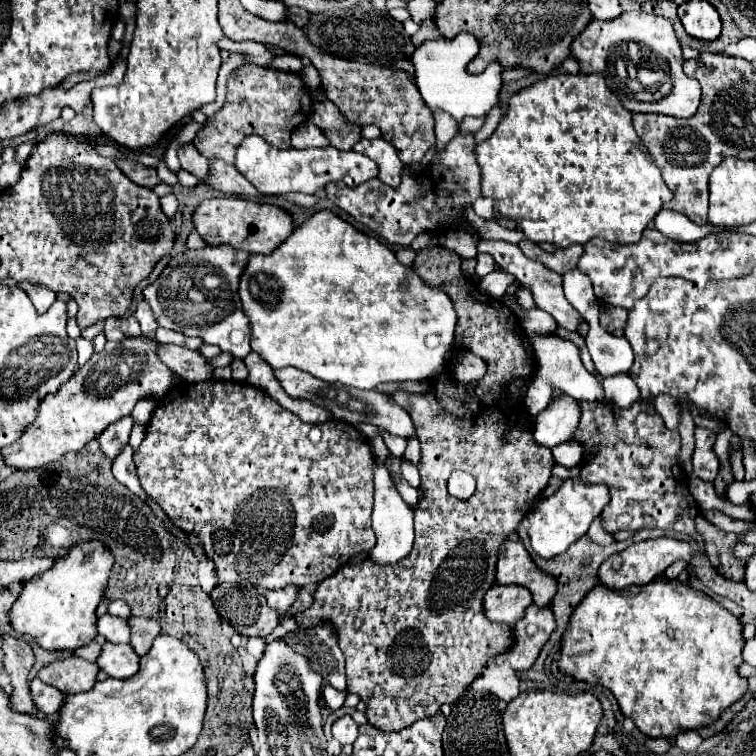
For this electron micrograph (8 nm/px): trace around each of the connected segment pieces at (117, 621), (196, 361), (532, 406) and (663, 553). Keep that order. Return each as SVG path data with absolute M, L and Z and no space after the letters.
M111 614L101 616L97 622L97 628L99 628L99 634L103 634L113 644L127 644L131 638L129 620L119 616L111 616Z
M159 344L159 358L163 358L163 362L185 382L201 382L213 378L211 360L201 356L199 350Z
M511 302L509 306L515 314L525 314L525 316L517 316L517 318L521 322L521 328L525 330L525 334L529 336L529 340L533 344L535 360L537 360L537 378L533 380L533 384L529 386L527 396L525 396L525 408L529 410L529 414L537 416L539 412L543 412L547 408L547 404L551 402L553 388L561 388L567 396L577 398L577 400L603 400L603 386L591 372L585 370L585 366L579 358L579 348L573 342L553 336L553 330L557 330L555 318L543 310L525 312L515 302Z
M655 538L655 540L631 544L629 548L609 556L603 562L603 566L599 568L599 582L613 590L621 590L621 588L627 588L633 584L649 584L653 578L661 576L665 572L665 568L671 566L675 560L685 560L689 564L693 554L695 554L695 550L691 544L675 540L675 538Z

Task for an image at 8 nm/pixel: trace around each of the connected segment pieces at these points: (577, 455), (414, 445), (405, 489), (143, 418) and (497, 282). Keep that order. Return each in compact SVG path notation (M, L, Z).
M563 442L563 444L557 444L555 448L551 448L551 454L555 458L555 462L567 470L575 468L581 460L581 444L579 442Z
M413 436L413 438L409 438L409 446L407 446L405 454L403 454L403 460L407 460L407 462L411 462L411 464L415 464L415 466L419 466L421 450L419 450L419 440L417 440L415 436Z
M395 480L395 484L397 484L397 490L399 490L401 498L403 498L411 508L415 508L415 506L417 506L417 490L411 488L405 480Z
M143 398L143 400L139 400L137 406L135 406L135 410L131 412L133 422L135 422L135 424L147 424L156 407L156 400L151 400L151 398Z
M499 270L499 272L491 272L491 274L487 274L485 278L481 278L479 290L481 290L481 292L487 292L487 296L499 300L499 298L505 296L507 288L509 288L511 284L515 284L515 282L517 282L515 276L511 276L511 274L505 272L505 270Z

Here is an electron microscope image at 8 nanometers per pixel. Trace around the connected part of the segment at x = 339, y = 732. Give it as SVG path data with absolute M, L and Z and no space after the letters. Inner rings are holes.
M345 714L343 718L339 718L335 724L333 724L333 738L339 740L341 744L353 744L355 738L357 738L357 724L355 720Z

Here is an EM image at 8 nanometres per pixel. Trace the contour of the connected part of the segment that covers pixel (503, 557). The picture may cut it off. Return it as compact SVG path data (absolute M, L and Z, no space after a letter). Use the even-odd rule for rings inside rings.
M517 540L503 542L497 560L497 584L527 586L537 606L549 606L557 594L555 576L543 572L529 556L525 546Z

